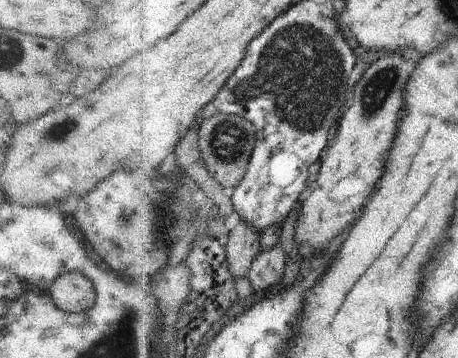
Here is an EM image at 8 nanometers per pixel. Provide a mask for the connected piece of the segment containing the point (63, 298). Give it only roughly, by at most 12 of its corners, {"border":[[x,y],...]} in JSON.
{"border":[[80,272],[62,274],[46,295],[64,313],[89,310],[94,284]]}

